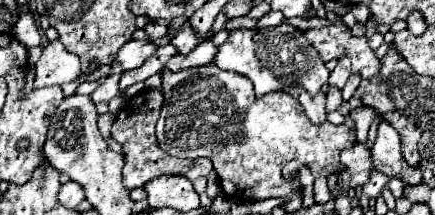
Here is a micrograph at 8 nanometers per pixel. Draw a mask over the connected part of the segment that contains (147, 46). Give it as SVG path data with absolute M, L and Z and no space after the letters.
M129 41L119 49L117 59L121 61L125 71L141 67L149 57L153 57L157 51L157 45L151 41Z

